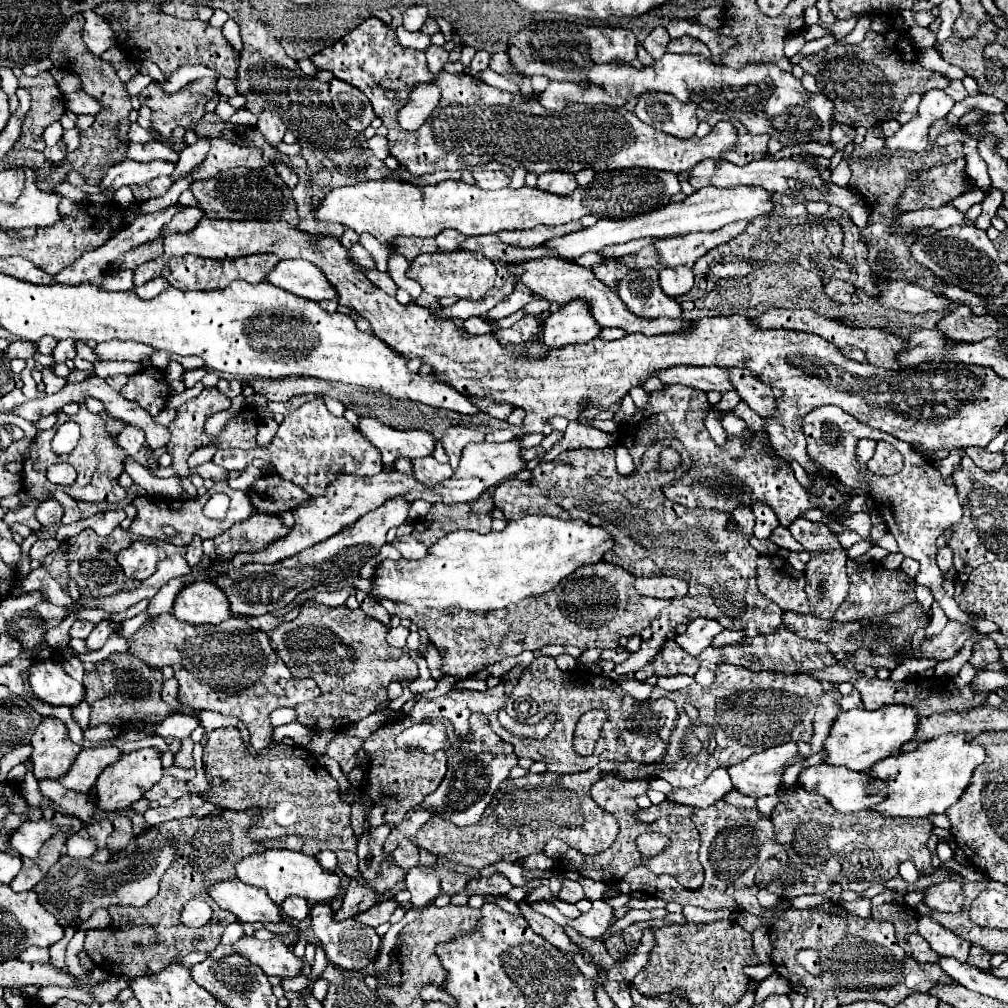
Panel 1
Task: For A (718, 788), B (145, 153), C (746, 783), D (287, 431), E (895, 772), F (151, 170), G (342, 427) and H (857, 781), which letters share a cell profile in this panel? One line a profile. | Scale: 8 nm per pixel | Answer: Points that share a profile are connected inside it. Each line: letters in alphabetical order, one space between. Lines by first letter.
A
B
C
D G
E
F
H

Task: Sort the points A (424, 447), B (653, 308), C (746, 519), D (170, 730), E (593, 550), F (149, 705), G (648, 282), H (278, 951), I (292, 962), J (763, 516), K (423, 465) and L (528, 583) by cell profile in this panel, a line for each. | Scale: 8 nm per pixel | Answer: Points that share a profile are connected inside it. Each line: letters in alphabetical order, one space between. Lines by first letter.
A
B G
C
D
E L
F
H I
J
K

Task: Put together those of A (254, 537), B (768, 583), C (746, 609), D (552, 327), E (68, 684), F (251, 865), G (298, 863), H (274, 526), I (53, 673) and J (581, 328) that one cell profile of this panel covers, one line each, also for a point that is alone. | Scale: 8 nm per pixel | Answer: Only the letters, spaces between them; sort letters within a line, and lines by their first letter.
A H
B
C
D J
E I
F G

